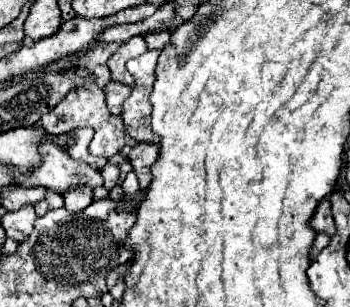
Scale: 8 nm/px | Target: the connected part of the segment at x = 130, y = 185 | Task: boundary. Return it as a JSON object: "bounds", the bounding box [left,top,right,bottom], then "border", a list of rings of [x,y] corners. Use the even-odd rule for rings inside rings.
{"bounds":[122,172,140,198],"border":[[[128,172],[126,174],[126,178],[124,178],[124,182],[122,182],[122,194],[124,196],[134,196],[134,198],[138,198],[138,194],[140,194],[140,186],[138,186],[138,178],[136,178],[136,174],[132,174],[132,172]]]}

